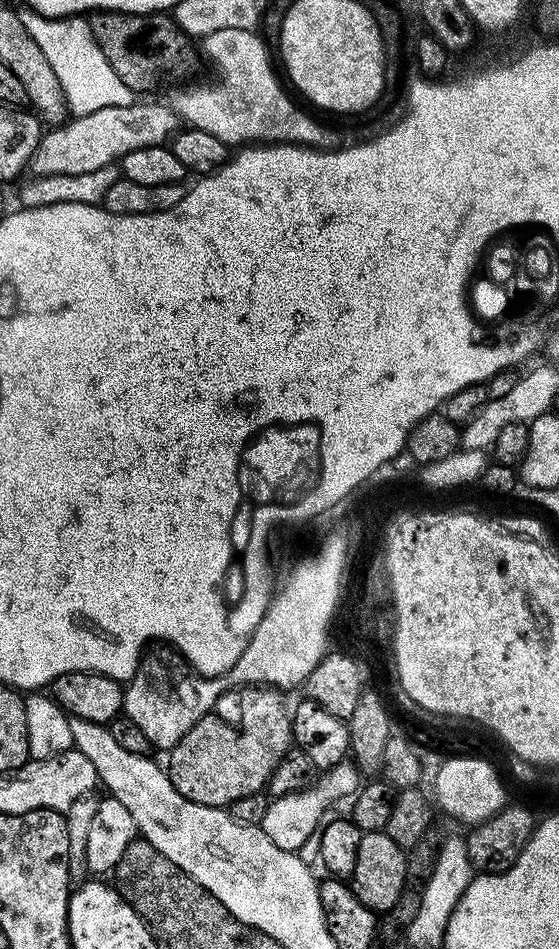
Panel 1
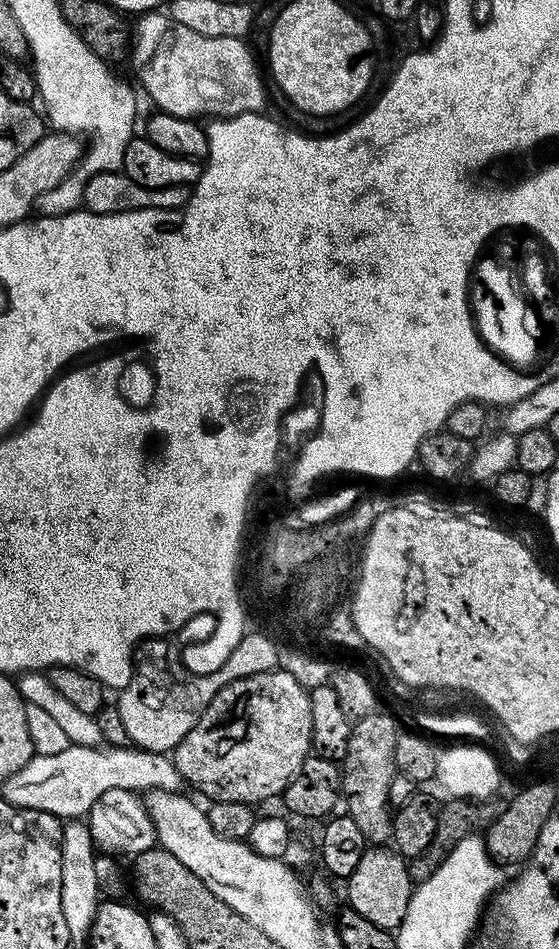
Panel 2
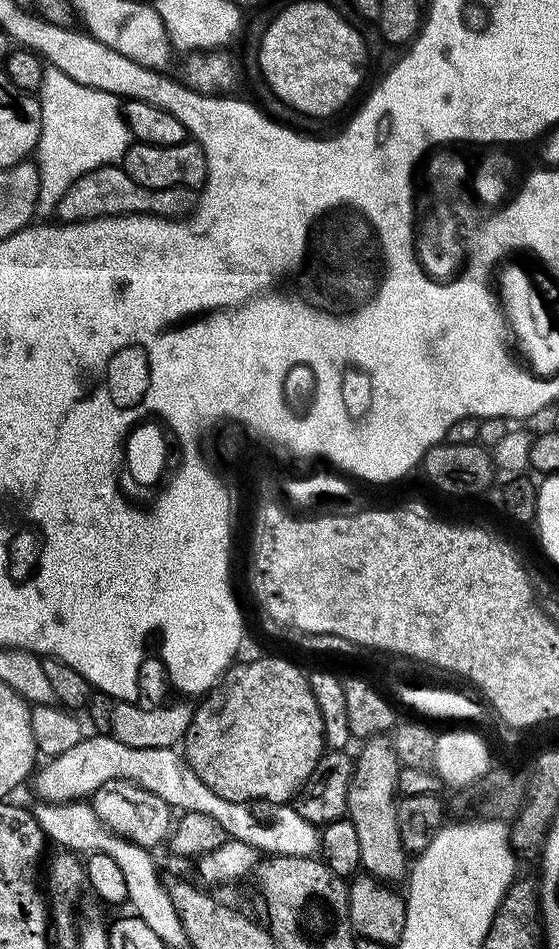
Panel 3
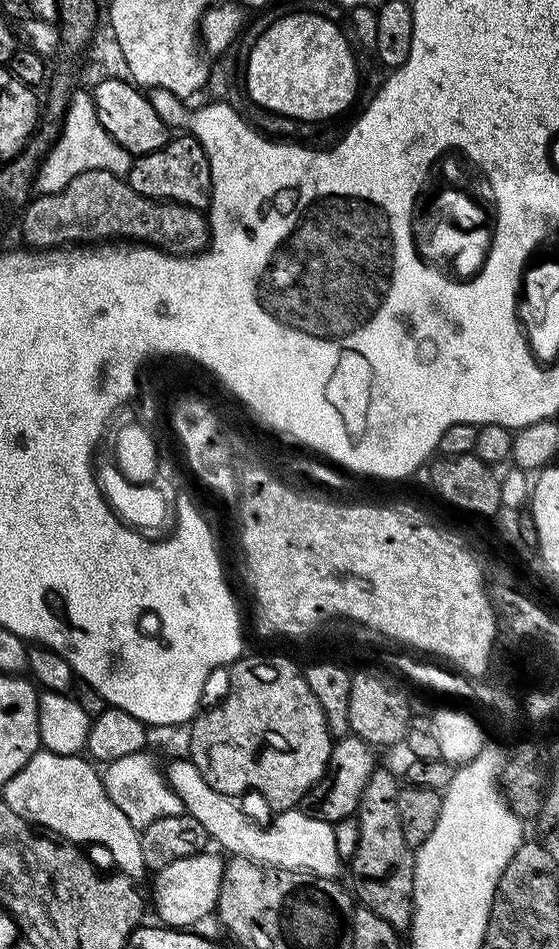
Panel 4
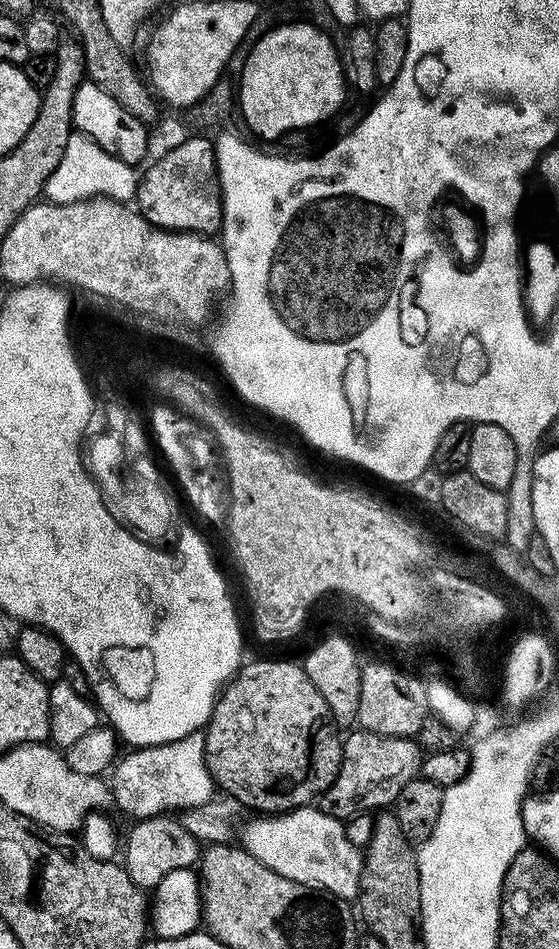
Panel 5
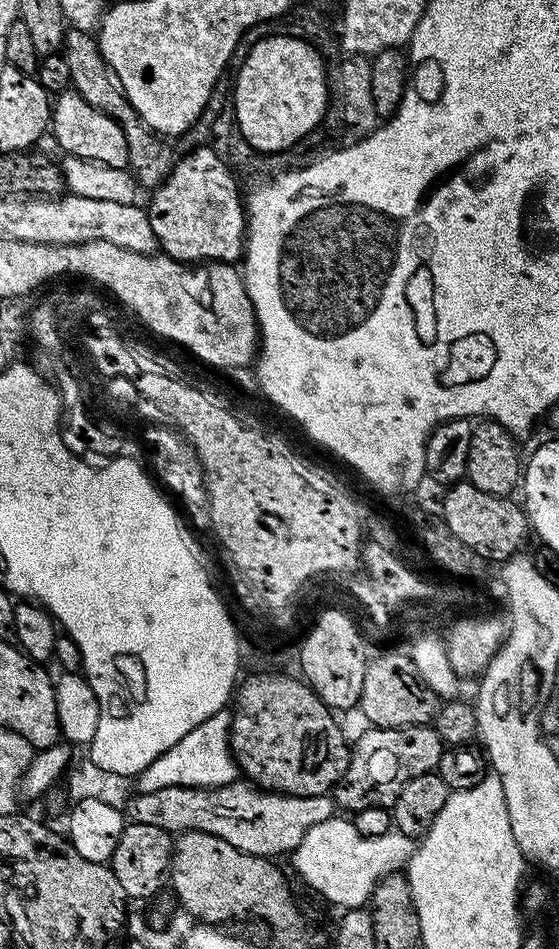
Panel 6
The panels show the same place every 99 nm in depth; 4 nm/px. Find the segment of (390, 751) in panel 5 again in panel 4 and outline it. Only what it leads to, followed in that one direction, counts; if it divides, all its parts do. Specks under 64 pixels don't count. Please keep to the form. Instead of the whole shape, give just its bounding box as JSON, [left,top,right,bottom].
[303,734,378,825]

